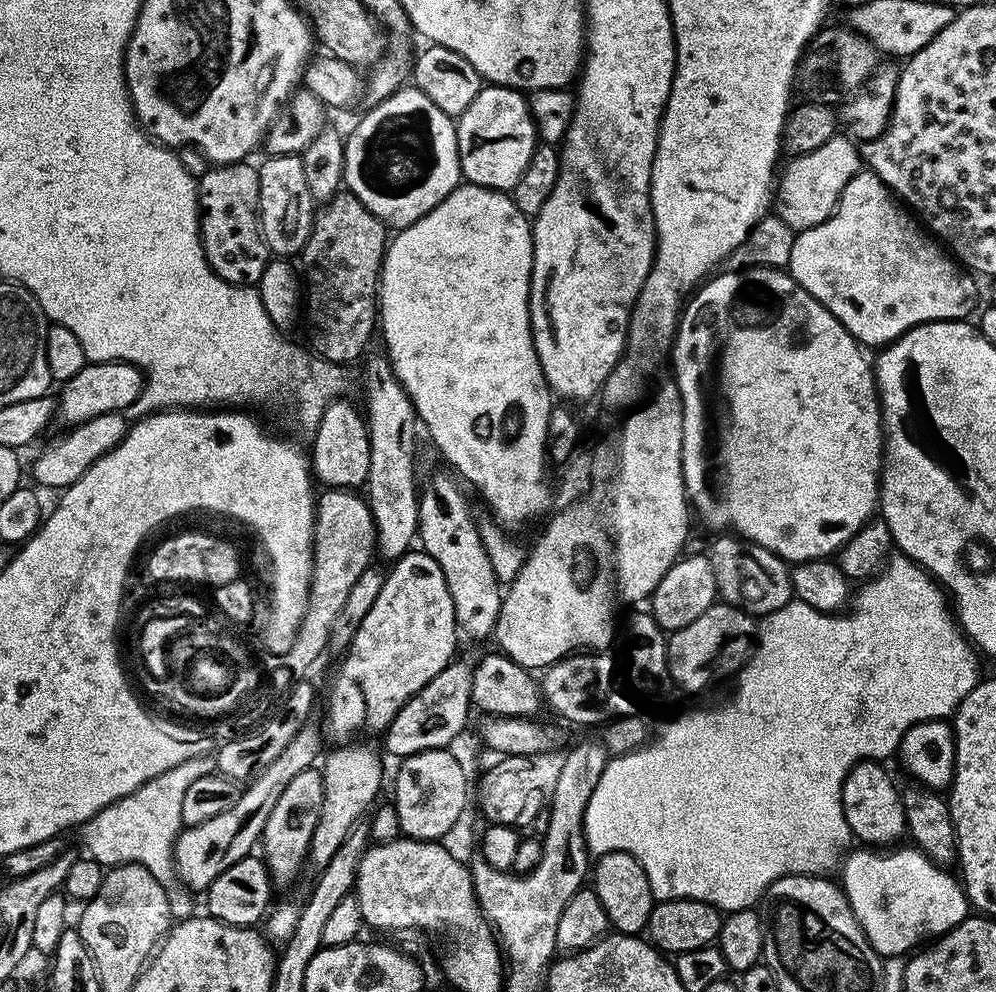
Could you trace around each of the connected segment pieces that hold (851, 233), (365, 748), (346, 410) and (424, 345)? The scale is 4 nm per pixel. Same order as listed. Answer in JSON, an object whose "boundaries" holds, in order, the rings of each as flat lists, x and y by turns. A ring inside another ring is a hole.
{"boundaries":[[[870,170,856,172,854,178,846,184,846,190,840,195,840,200,836,203,836,211,833,212,830,218,826,218,826,222,822,222,818,226,801,228,797,231,796,241,790,253,790,260,787,264,786,271,789,276,794,277,794,279,800,283,802,290,806,290,810,293,826,310,830,310,830,314,834,314,834,318,838,318,840,325,842,325,855,340,860,341,861,345,864,346,869,346,868,344,887,346,891,344,893,340,897,340,903,332,908,332,919,324,929,324,935,320,968,320,969,317,971,317,971,312,974,311,973,313,975,313,977,311,976,299,980,296,979,290,976,289,977,277,973,275,971,271,961,267,961,265,921,227,917,217,897,199,888,187,886,187,882,182,882,178,878,178,878,174,874,174]],[[353,742,349,745,339,745,327,756,324,762,324,768,321,767,320,773,323,778,323,802,322,810,319,812,318,826,311,838,311,846,309,848,309,859,317,865,317,869,322,870,329,864,331,858,338,852,338,848,342,846,342,842,357,827,356,822,369,811,368,806,375,800,380,792,382,784,382,757,379,745,372,742,360,744,361,742]],[[333,402,326,406,318,426,314,429,316,436,310,448,310,467,315,479,328,488,347,488,360,490,368,483,370,474,370,438,368,421,360,416,348,404]],[[467,182,461,183,459,188,455,188,454,191,447,196,442,202,438,202,438,206,434,206,434,210,430,210,422,218,418,218,418,222,414,222,410,226,399,229,391,237,390,243,384,254,384,265,380,268,380,291,378,293,378,328,383,334,384,331,384,344,386,349,386,355,389,362,392,364,394,374,398,378,400,385,406,390,406,394,412,399,412,404,416,408,416,414,419,423,428,431,430,439,436,443,436,448,477,488,478,491,484,495,486,503,492,507,492,512,497,521,501,525,509,526,508,524,524,524,527,520,532,520,535,516,540,516,548,508,548,484,544,481,544,464,546,465,546,453,545,448,547,446,547,422,551,416,551,410,554,407,554,393,551,388,548,387,546,378,544,377,544,371,540,365,540,359,536,353,536,347,534,346,534,338,532,337,532,323,530,322,530,314,528,313,528,291,532,285,532,225,529,217,522,214,522,210,518,210,515,199,508,192,495,192,493,188,483,188,477,184,469,184]]]}

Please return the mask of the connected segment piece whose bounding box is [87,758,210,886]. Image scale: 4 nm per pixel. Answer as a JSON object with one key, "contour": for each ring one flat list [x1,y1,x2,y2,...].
{"contour":[[193,758,148,780,129,796,116,800,97,816,100,842,90,843,87,853,106,868,117,864,140,864,154,874,159,884,171,885,172,876,174,880,174,845,182,828,182,798,192,782,209,775,209,772,209,761,207,764,204,760]]}

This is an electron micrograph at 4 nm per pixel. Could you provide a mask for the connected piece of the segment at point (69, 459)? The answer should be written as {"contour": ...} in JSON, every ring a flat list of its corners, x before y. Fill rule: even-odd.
{"contour":[[120,412,98,414,86,421,85,424,75,425,71,430,68,430,65,436,58,437,36,460,36,465,32,468,32,476,37,480,35,483,41,489,63,490,69,488,74,482,78,482,78,478,82,478,82,474,86,474,86,470,90,470,93,462,123,442,130,424,122,417]]}

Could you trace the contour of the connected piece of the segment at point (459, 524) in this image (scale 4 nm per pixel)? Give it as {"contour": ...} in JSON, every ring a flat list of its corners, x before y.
{"contour":[[436,476,428,485,423,485,420,498,420,530,418,544,428,553,442,570,442,578,446,578,446,586,450,590,450,598,454,598,454,614,457,629,472,638,489,639,495,630,500,613,502,599,502,580,494,574,494,566,490,566,490,554,486,554,486,546,480,537,478,520,472,517,472,508,464,497,464,492,448,476]]}

